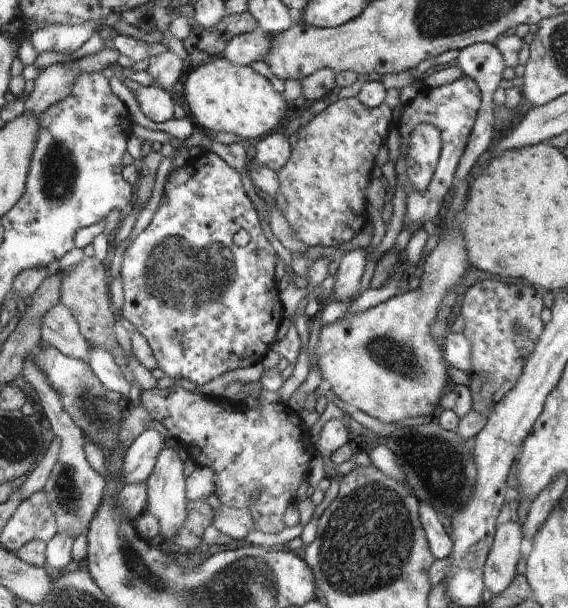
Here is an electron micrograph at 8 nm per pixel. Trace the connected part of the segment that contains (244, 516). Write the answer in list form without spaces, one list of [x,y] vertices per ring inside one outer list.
[[[220,505],[213,510],[211,522],[223,535],[234,540],[242,540],[248,532],[254,531],[254,521],[250,511],[245,508],[233,509],[226,505]]]

